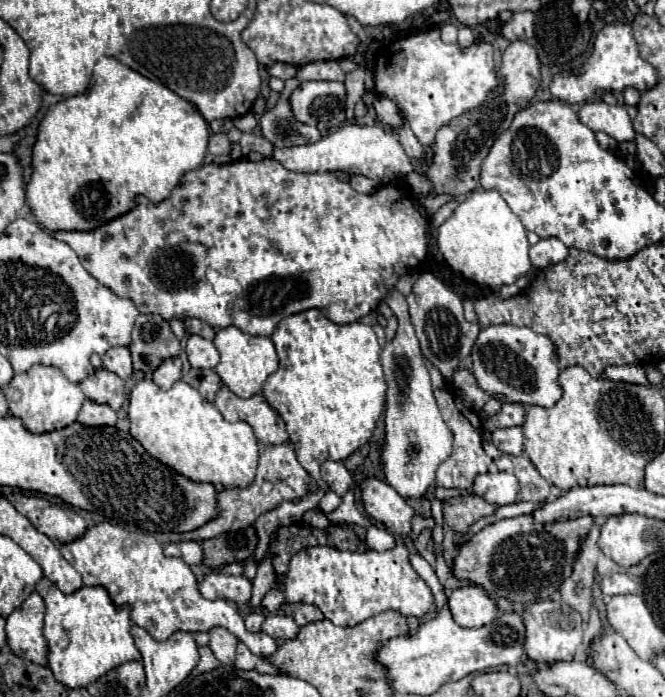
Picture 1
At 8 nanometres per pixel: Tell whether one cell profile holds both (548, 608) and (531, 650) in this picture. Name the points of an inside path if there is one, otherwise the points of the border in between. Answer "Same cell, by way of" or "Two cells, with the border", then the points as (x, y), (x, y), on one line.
Same cell, by way of (537, 610)

